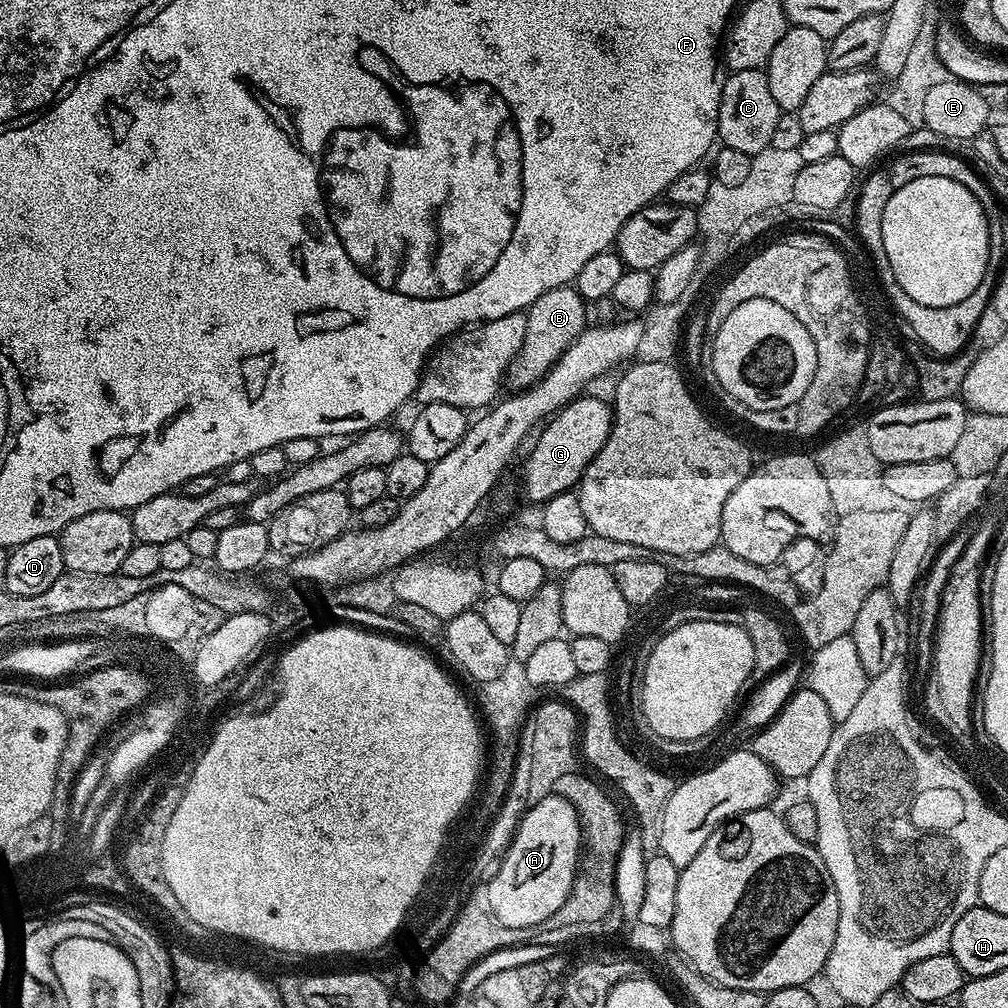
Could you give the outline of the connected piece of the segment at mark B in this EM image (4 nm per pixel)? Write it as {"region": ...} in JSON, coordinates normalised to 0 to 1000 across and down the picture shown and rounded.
{"region":[[[561,284],[536,293],[522,308],[523,325],[517,347],[507,358],[502,379],[510,387],[519,387],[532,381],[544,370],[554,355],[568,341],[582,324],[582,299],[576,296],[570,285]]]}

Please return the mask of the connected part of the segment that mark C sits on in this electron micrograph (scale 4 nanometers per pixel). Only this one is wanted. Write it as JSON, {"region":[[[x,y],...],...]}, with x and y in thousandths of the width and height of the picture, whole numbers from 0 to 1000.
{"region":[[[755,68],[732,69],[718,80],[716,97],[712,105],[710,133],[713,142],[724,149],[736,149],[736,153],[748,156],[754,150],[766,146],[768,129],[775,109],[764,94],[761,70]]]}

